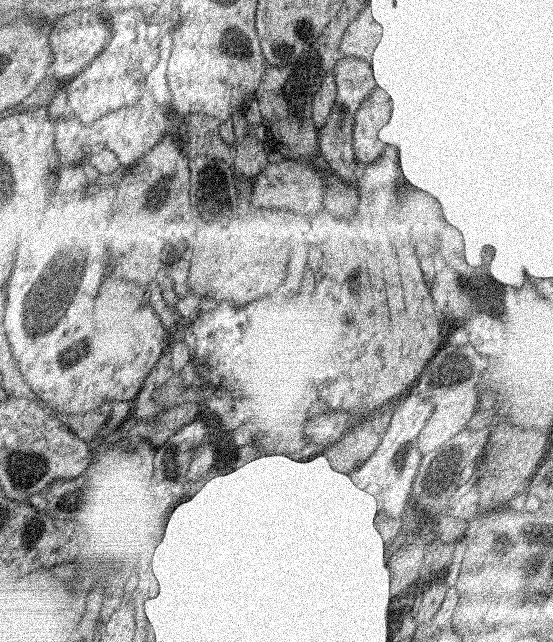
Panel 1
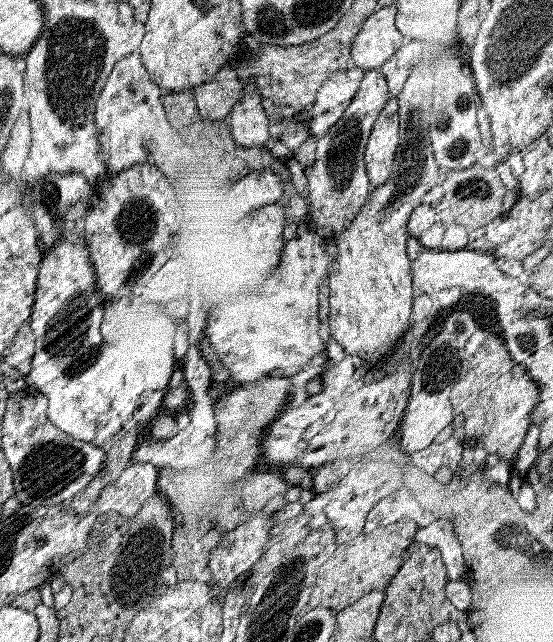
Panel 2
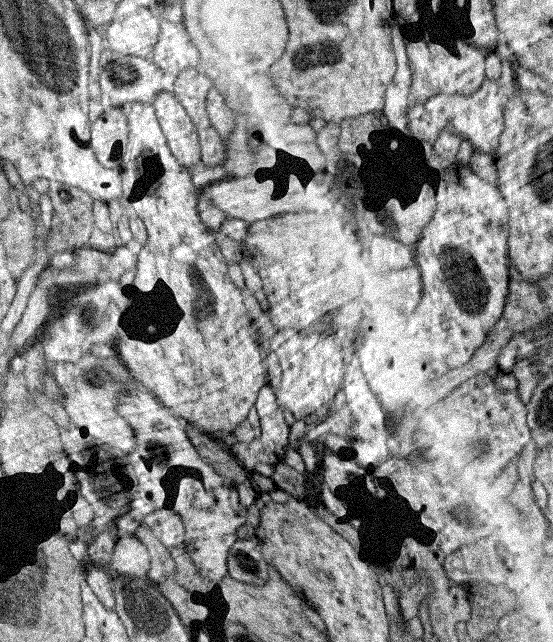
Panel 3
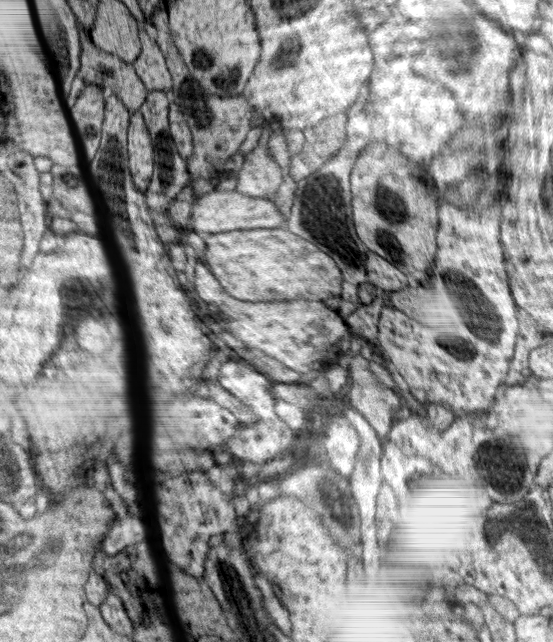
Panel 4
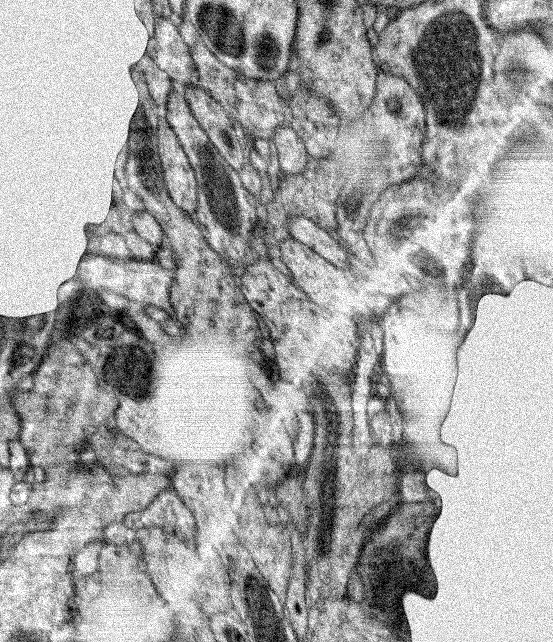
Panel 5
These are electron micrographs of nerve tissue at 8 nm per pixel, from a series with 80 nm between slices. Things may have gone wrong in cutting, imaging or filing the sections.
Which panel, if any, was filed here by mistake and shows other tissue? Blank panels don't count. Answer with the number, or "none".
none

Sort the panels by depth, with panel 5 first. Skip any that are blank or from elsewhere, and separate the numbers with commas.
5, 2, 4, 1, 3

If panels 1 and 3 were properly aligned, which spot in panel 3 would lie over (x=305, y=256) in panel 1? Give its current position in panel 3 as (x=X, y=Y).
(x=246, y=272)

